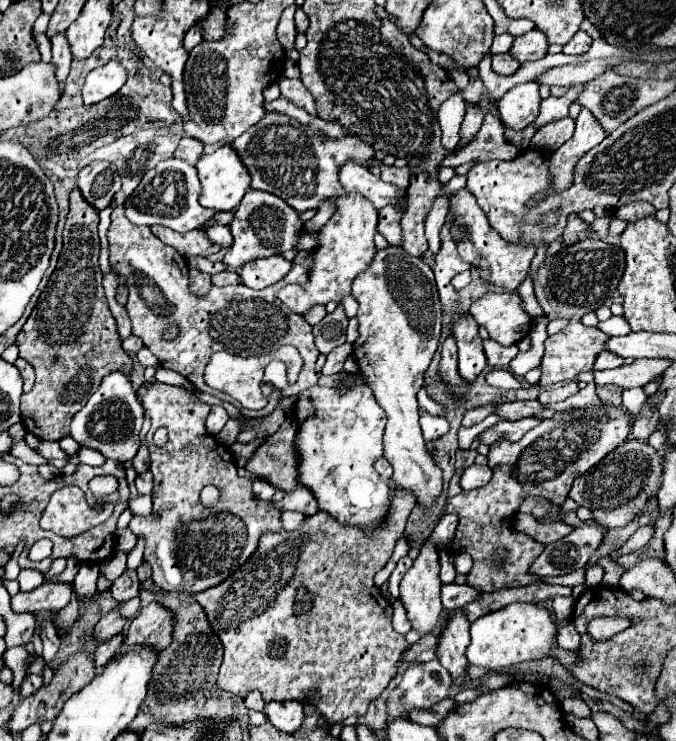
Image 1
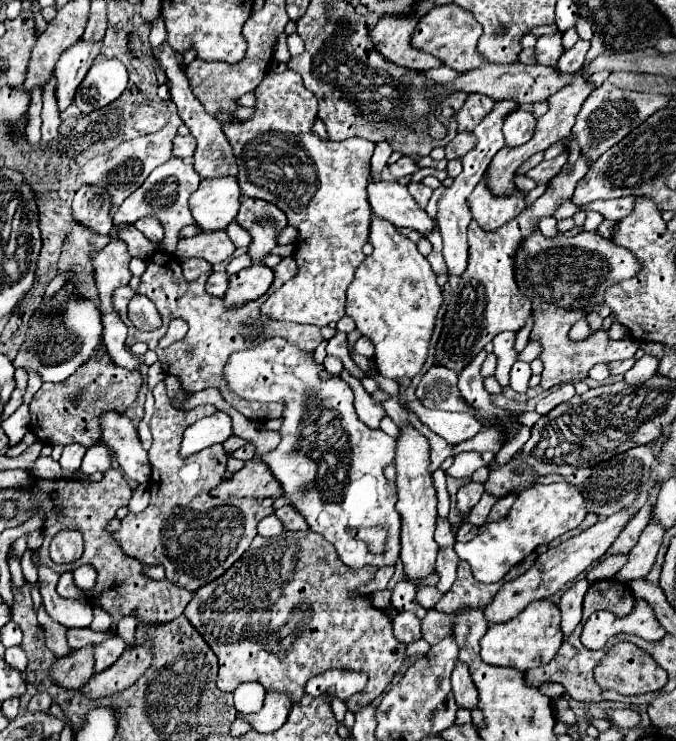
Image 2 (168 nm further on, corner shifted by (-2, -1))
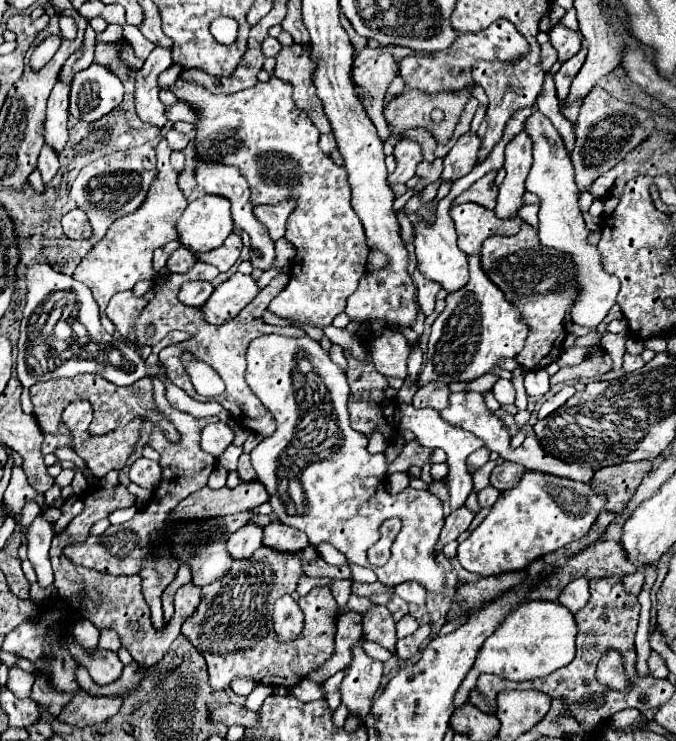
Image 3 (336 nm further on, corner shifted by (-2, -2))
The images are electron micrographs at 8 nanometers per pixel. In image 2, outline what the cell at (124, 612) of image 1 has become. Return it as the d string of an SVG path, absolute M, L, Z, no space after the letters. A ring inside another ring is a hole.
M70 628L67 630L67 641L72 649L80 649L88 644L101 643L113 635L111 629L104 632L94 632L90 628Z

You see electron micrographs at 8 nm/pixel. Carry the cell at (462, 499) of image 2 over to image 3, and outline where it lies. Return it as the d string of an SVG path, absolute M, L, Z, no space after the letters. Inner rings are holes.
M463 506L463 508L455 510L453 514L449 514L449 516L445 518L445 526L443 526L443 530L441 530L441 538L437 540L437 554L441 552L441 548L443 548L445 544L457 540L457 536L469 528L473 516L475 516L475 514L473 514L469 508Z

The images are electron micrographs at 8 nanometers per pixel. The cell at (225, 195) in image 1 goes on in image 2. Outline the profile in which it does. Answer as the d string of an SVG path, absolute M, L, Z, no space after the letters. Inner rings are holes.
M213 177L201 181L199 189L189 199L189 209L195 223L203 231L225 229L239 211L241 189L237 177Z

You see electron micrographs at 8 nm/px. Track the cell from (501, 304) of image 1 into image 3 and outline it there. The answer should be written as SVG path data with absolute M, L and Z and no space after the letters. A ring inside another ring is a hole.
M499 378L493 386L493 396L497 398L499 404L513 404L515 402L515 388L513 388L511 380Z

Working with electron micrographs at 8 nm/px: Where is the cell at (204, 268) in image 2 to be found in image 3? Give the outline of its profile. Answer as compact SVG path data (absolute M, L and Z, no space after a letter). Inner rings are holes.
M181 246L181 248L177 248L177 250L169 256L169 260L167 260L167 268L169 268L169 272L183 274L183 272L187 272L189 268L193 268L195 262L197 262L197 258L195 258L189 250L185 250L185 248Z

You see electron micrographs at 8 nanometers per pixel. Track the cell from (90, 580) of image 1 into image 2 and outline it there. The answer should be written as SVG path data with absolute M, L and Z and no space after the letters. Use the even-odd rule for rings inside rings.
M91 605L93 607L93 623L91 623L91 629L93 631L105 631L113 625L109 613L105 613L99 605Z

